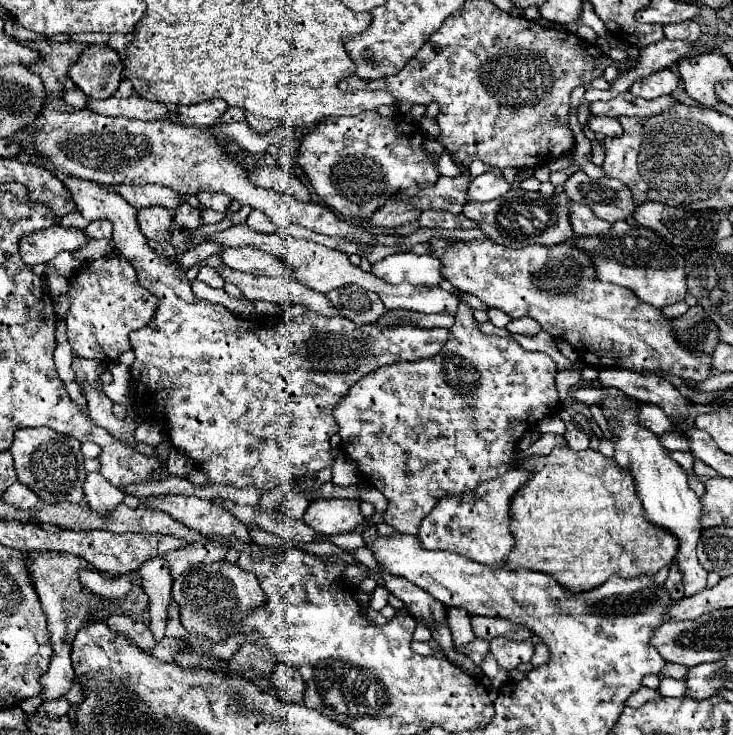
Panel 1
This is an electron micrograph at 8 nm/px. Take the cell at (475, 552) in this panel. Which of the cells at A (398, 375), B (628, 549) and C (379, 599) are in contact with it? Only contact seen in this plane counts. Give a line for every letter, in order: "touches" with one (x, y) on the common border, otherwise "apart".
A: touches (460, 494)
B: touches (509, 509)
C: apart

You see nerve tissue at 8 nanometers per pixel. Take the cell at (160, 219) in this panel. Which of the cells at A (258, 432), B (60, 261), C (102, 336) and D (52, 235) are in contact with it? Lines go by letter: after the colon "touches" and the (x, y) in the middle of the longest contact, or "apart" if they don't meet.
A: touches (138, 226)
B: apart
C: apart
D: apart

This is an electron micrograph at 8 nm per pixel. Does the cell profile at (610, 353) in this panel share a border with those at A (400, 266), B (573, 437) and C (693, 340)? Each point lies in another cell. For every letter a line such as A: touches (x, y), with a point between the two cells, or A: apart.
A: touches (440, 265)
B: apart
C: touches (682, 345)

